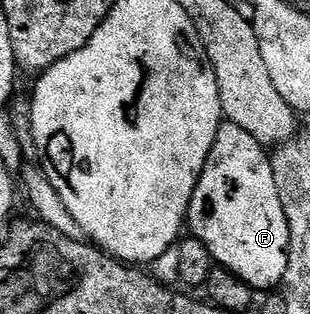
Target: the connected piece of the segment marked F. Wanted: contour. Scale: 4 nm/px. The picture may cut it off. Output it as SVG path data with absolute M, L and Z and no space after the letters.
M223 121L222 127L216 132L212 152L204 164L202 175L198 177L198 186L190 201L188 230L193 237L206 245L211 259L217 265L231 270L254 291L270 292L283 285L290 255L288 216L284 216L280 192L276 192L276 176L272 176L272 164L267 147L261 146L252 136L248 136L244 128Z

